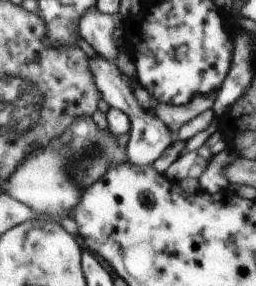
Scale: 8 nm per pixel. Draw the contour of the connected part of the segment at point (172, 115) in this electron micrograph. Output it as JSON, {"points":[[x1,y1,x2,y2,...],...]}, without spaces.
{"points":[[217,93,197,96,196,100,193,100,192,103,188,105,169,105,159,102,152,108,152,112,166,124,168,130,173,132,176,137,178,130,180,130,186,122,198,116,198,114,202,114,204,110,211,108,216,95]]}

